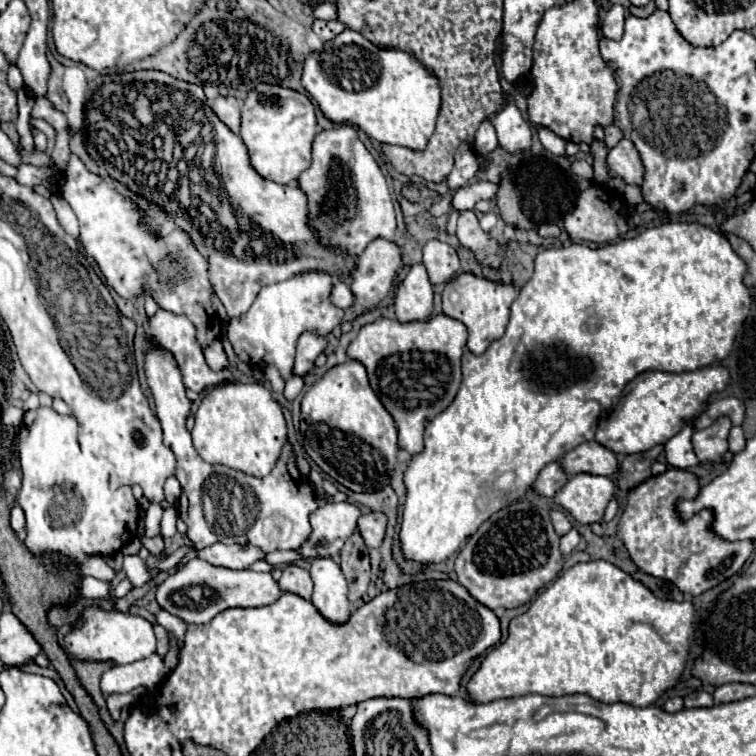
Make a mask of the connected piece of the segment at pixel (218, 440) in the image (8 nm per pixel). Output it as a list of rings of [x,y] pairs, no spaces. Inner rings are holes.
[[[224,384],[204,396],[196,412],[192,440],[198,454],[208,464],[224,464],[262,478],[278,464],[286,444],[286,420],[280,404],[272,396],[272,390],[262,384]]]

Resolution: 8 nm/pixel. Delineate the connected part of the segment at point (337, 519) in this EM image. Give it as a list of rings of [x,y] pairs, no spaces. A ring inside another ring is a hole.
[[[320,502],[318,510],[310,514],[310,526],[312,526],[312,534],[308,536],[308,540],[296,548],[296,550],[286,550],[286,552],[272,552],[266,556],[266,560],[274,566],[282,566],[282,564],[296,564],[300,560],[314,560],[314,558],[332,558],[336,556],[344,542],[354,534],[356,530],[356,520],[360,516],[360,510],[350,504],[350,502],[342,502],[342,504],[328,504],[328,502]]]

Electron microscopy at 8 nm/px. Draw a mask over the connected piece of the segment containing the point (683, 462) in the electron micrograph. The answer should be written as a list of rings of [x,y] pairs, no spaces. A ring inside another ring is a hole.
[[[684,426],[676,436],[672,436],[666,444],[664,444],[664,452],[666,452],[666,460],[670,466],[674,468],[690,468],[696,466],[698,460],[694,456],[692,444],[690,444],[690,432],[692,426]]]

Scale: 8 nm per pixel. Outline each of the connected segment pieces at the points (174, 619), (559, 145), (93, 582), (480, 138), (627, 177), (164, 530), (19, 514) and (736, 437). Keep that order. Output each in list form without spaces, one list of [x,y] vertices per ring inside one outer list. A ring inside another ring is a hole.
[[[160,610],[160,612],[156,614],[156,620],[158,620],[158,624],[164,626],[166,630],[172,630],[172,632],[178,636],[178,646],[182,646],[182,634],[184,634],[184,630],[186,630],[186,624],[184,624],[178,616],[172,616],[172,614],[164,612],[164,610]]]
[[[538,128],[538,136],[540,136],[540,142],[542,146],[552,152],[554,156],[566,156],[564,152],[564,146],[566,146],[566,140],[562,140],[560,136],[556,136],[552,130],[548,128]]]
[[[84,576],[80,580],[80,586],[78,586],[78,592],[80,596],[86,596],[87,599],[106,599],[106,596],[110,594],[110,588],[108,588],[108,582],[98,580],[91,576]]]
[[[490,118],[482,120],[478,132],[476,132],[476,150],[478,154],[486,156],[490,154],[494,148],[498,146],[498,140],[496,140],[496,130],[494,130],[494,124],[490,122]]]
[[[622,140],[616,148],[610,150],[608,154],[608,166],[610,172],[620,176],[626,184],[642,184],[644,180],[644,164],[630,140]]]
[[[166,508],[164,510],[164,516],[162,516],[162,522],[160,522],[160,534],[164,538],[170,538],[176,534],[176,520],[178,520],[178,514],[174,508]]]
[[[18,504],[10,512],[10,526],[12,526],[14,532],[20,532],[24,528],[24,512],[22,512],[22,508]]]
[[[732,426],[730,436],[728,436],[728,444],[730,444],[728,450],[730,450],[732,454],[738,454],[740,450],[744,450],[744,446],[746,446],[746,438],[744,438],[740,426]]]

